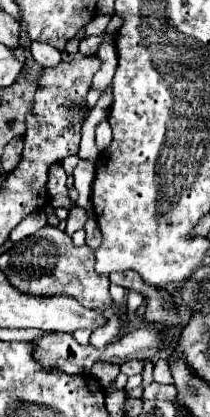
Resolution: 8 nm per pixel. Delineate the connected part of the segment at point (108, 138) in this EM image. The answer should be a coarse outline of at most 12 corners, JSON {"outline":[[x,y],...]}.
{"outline":[[109,121],[97,125],[95,145],[99,153],[107,151],[113,141]]}

